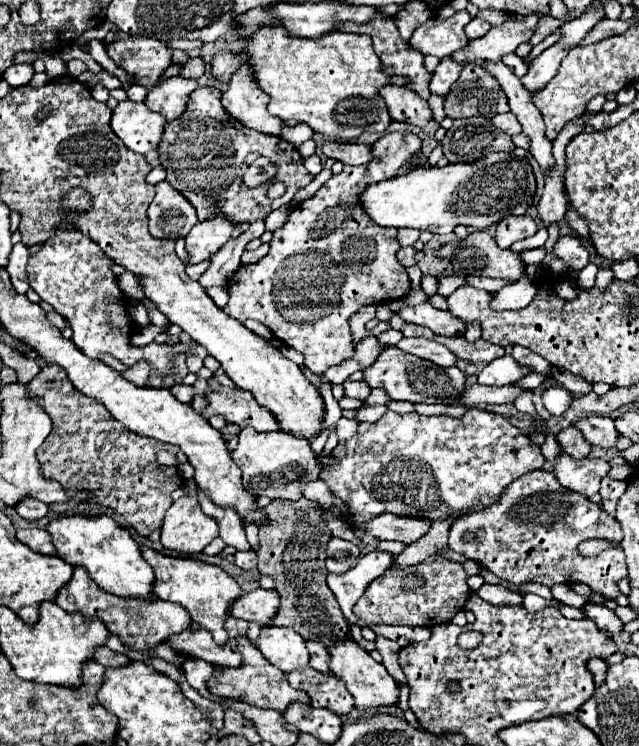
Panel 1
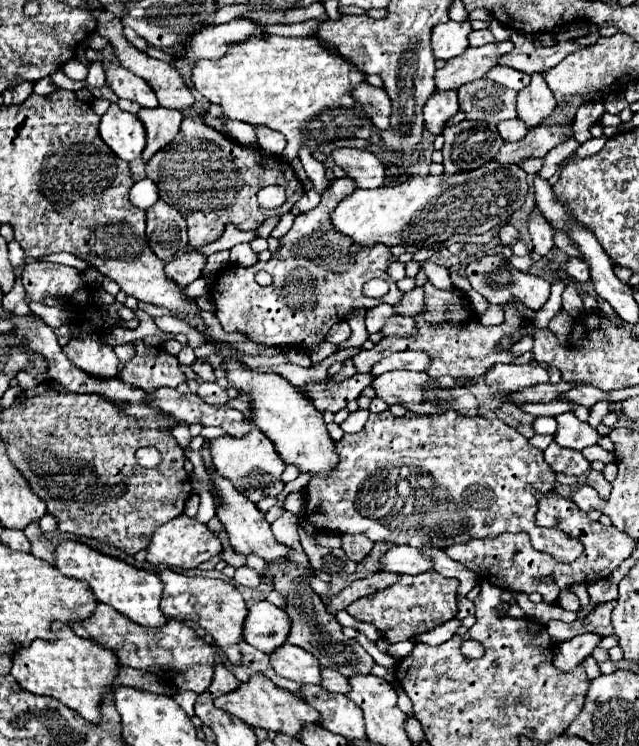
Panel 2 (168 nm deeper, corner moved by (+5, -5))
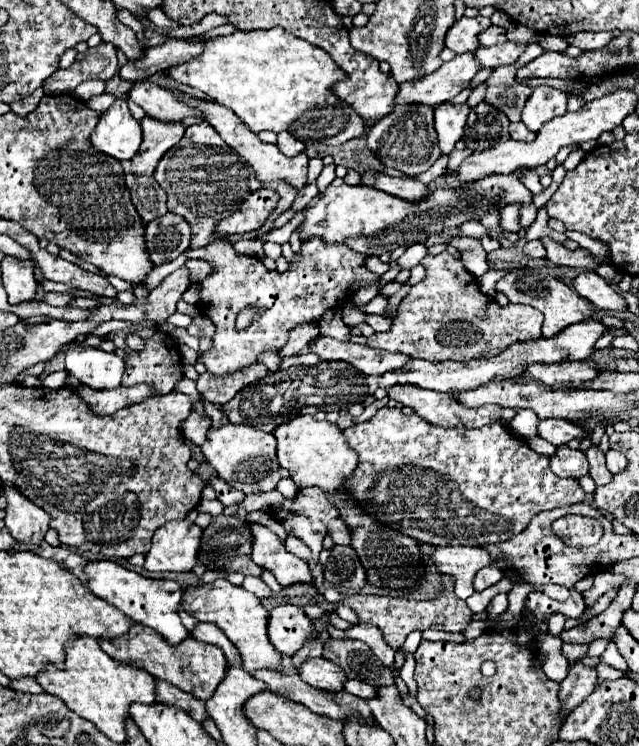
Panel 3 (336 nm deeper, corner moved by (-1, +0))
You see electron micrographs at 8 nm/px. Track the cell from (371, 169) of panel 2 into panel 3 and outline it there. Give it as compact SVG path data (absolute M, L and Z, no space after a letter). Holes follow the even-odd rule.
M368 170L366 174L362 174L362 184L382 190L386 194L394 194L396 198L402 198L408 202L420 202L430 194L428 188L414 178L392 178L374 170Z

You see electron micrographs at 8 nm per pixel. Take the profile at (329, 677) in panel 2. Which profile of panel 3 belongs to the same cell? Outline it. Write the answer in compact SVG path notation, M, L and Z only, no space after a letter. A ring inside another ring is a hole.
M348 680L346 682L346 692L358 696L358 698L364 698L364 700L370 700L370 698L376 698L378 696L378 690L364 684L364 682L358 682L358 680Z

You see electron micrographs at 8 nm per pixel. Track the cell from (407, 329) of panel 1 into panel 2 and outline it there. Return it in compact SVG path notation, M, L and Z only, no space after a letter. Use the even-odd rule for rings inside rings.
M394 315L386 321L386 325L382 327L384 335L414 335L416 333L416 325L412 317L402 317L402 315Z

